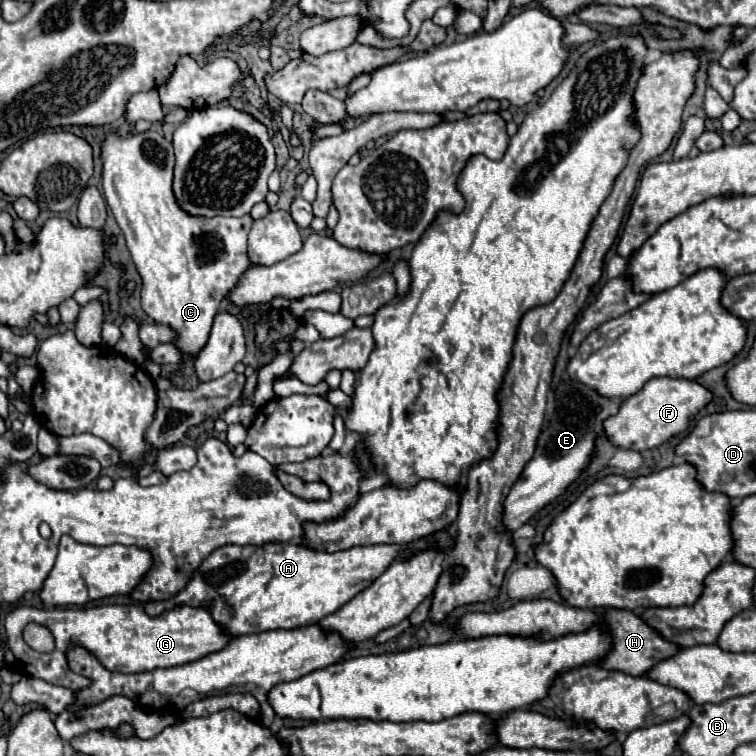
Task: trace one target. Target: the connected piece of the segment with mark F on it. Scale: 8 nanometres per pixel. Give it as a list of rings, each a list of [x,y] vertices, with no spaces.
[[[656,377],[650,379],[642,391],[630,395],[620,405],[620,413],[610,417],[604,423],[606,435],[610,441],[622,449],[648,451],[654,449],[668,439],[684,433],[692,419],[712,401],[712,391],[692,379],[674,379],[674,377]]]

